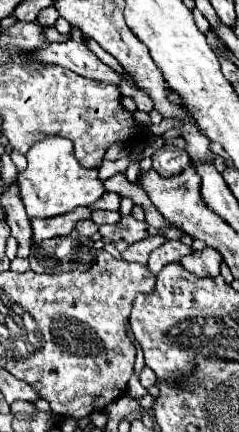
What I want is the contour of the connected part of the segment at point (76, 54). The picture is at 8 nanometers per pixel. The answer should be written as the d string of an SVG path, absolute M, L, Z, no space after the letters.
M72 26L70 39L67 43L49 43L47 49L39 49L31 55L27 55L27 63L49 63L49 65L61 65L71 71L75 71L81 77L89 77L95 81L105 81L105 83L115 83L123 95L129 95L135 99L139 111L153 111L151 99L147 99L147 93L137 91L129 87L111 67L107 67L103 61L97 59L97 55L81 41L82 31Z

